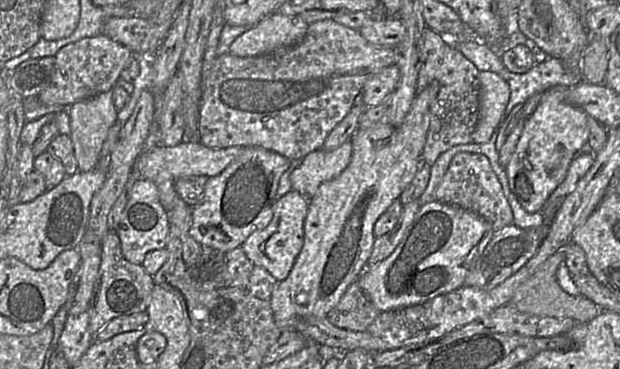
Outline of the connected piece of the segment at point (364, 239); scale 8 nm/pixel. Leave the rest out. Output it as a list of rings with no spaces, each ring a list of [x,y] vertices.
[[[433,81],[424,90],[418,92],[403,122],[398,127],[377,124],[357,130],[350,139],[352,155],[348,166],[337,177],[319,186],[317,193],[309,202],[304,221],[303,247],[289,275],[278,283],[269,299],[275,322],[283,331],[296,330],[297,324],[302,320],[326,318],[349,286],[363,272],[363,267],[371,255],[376,239],[373,232],[375,222],[400,197],[420,169],[421,155],[430,124],[431,108],[439,89],[439,83]]]

